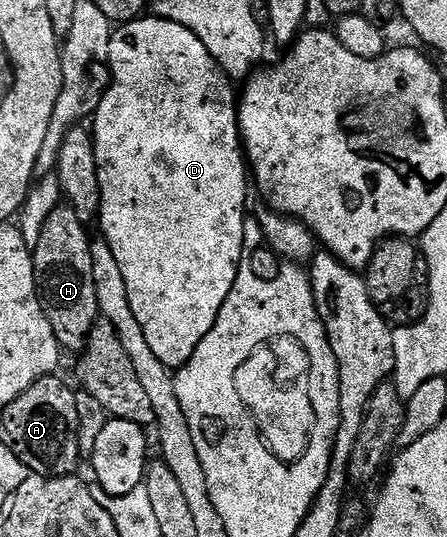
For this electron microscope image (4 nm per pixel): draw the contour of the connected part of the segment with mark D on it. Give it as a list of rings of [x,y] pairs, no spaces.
[[[147,18],[129,20],[126,24],[114,28],[112,42],[110,43],[109,63],[112,79],[109,88],[106,89],[104,98],[100,102],[100,106],[92,113],[92,121],[94,120],[92,135],[94,137],[96,166],[98,167],[98,185],[100,186],[100,206],[98,207],[97,219],[99,221],[102,220],[101,235],[108,242],[112,254],[116,254],[116,262],[120,266],[120,274],[124,274],[124,286],[128,286],[128,302],[132,305],[132,314],[136,314],[136,322],[140,322],[140,330],[144,330],[144,338],[148,338],[148,347],[152,350],[152,354],[156,354],[156,358],[160,358],[160,362],[164,362],[166,368],[177,370],[185,366],[188,358],[192,358],[192,354],[196,354],[196,346],[200,346],[200,342],[204,342],[204,334],[208,334],[208,330],[212,330],[212,326],[216,326],[216,318],[220,314],[220,310],[224,306],[224,302],[236,282],[237,272],[241,266],[242,253],[245,246],[245,220],[248,215],[248,200],[246,204],[248,161],[244,155],[242,137],[238,134],[238,105],[236,103],[235,85],[232,83],[230,77],[223,72],[222,67],[214,61],[212,54],[208,54],[208,46],[204,46],[204,42],[200,42],[200,38],[196,34],[192,34],[192,30],[188,30],[176,22],[161,18],[146,19]]]

